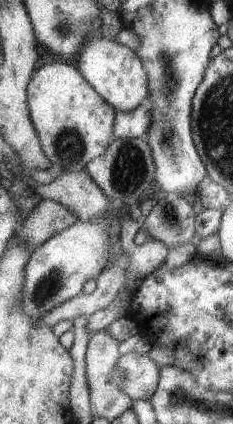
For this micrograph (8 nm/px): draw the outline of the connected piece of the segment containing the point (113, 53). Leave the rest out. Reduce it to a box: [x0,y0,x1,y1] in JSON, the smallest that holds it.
[76,37,150,112]

